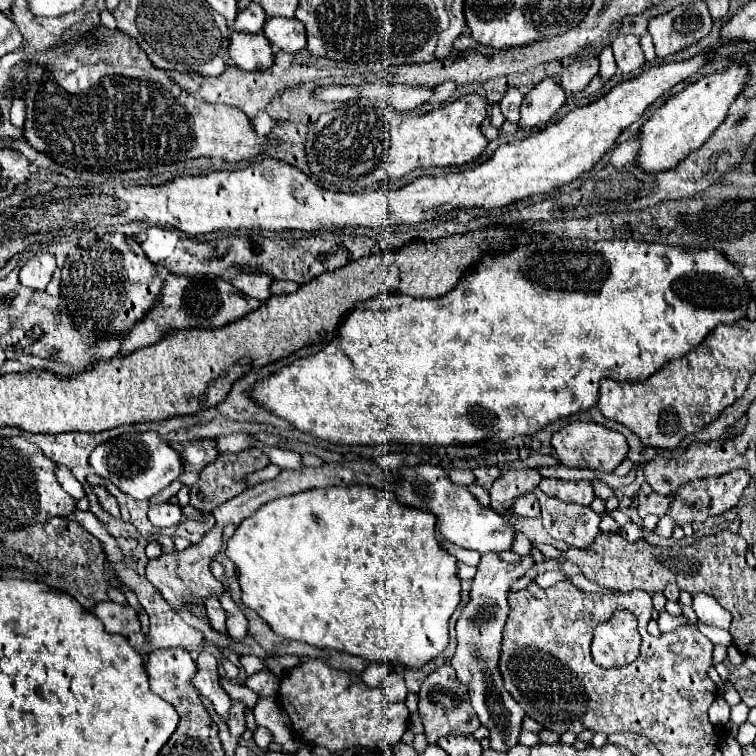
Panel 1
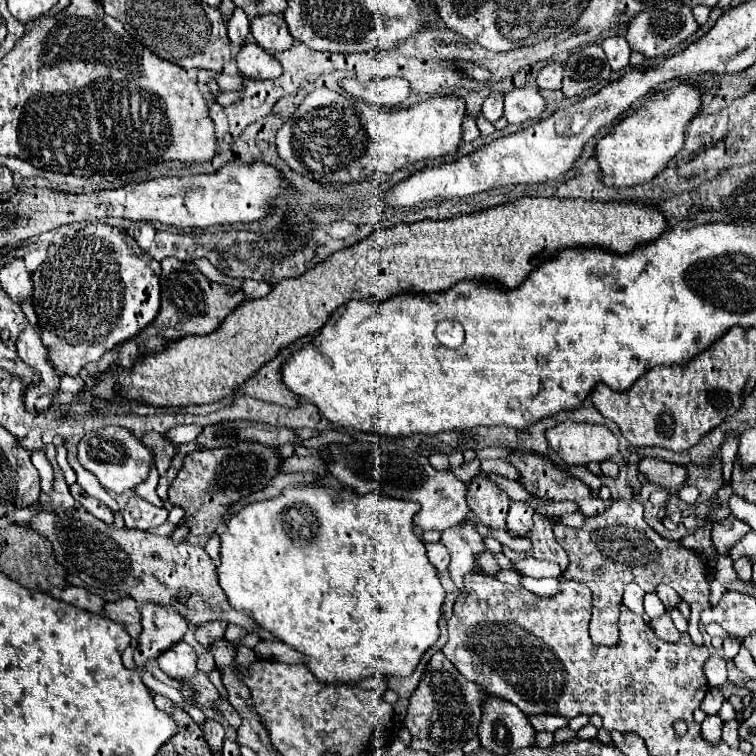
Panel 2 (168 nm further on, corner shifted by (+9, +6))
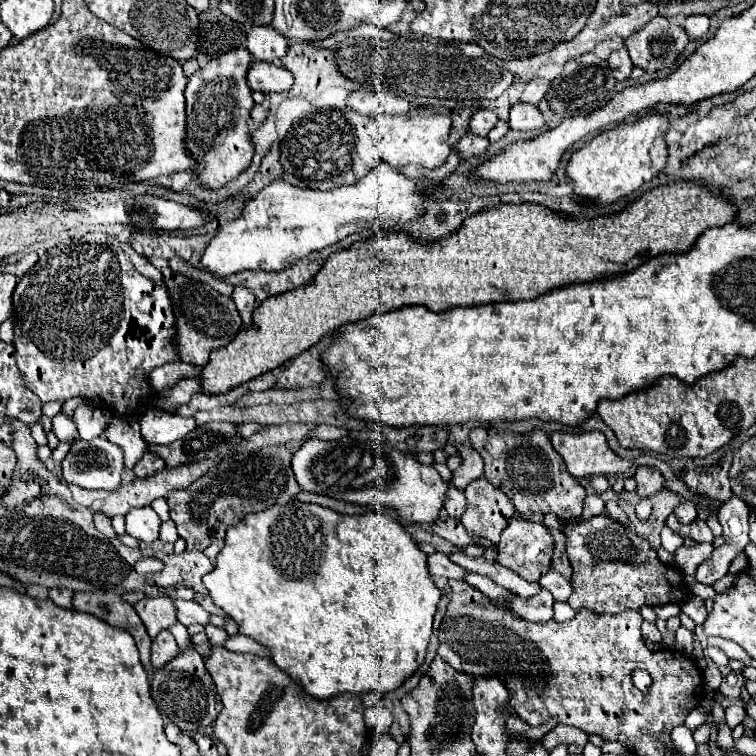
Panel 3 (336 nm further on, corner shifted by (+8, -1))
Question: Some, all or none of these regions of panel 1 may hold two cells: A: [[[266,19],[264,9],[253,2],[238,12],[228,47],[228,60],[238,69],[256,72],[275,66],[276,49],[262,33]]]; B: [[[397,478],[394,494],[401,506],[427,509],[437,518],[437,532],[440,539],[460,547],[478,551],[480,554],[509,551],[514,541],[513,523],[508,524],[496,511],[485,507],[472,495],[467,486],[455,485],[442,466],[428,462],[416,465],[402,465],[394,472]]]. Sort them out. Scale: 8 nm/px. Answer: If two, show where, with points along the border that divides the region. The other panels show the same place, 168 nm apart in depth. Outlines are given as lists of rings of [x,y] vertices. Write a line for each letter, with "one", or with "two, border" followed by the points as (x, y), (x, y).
A: two, border (232, 30), (245, 33), (261, 33)
B: one

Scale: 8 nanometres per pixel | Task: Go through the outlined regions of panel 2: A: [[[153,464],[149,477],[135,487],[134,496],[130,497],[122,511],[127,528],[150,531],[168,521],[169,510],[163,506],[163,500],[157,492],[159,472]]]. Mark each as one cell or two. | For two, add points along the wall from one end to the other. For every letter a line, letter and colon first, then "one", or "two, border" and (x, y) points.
A: two, border (134, 494), (136, 493), (152, 504), (161, 507)

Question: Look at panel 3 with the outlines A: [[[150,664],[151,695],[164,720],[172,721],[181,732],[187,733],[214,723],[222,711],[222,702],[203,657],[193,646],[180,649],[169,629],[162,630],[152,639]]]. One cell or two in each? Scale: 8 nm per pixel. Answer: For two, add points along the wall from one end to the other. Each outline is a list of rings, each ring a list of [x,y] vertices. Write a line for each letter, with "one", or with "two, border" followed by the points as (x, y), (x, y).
A: two, border (180, 649), (173, 658), (162, 666), (151, 670)

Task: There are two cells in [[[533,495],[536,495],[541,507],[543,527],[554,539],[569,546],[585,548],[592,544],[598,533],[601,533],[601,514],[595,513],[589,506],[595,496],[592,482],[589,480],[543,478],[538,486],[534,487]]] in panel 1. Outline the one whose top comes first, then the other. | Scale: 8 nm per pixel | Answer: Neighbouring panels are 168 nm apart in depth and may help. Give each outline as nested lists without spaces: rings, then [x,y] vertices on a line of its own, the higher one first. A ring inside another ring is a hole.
[[[543,478],[539,481],[538,488],[546,495],[579,505],[590,505],[595,496],[592,482],[589,480],[566,481],[559,478]]]
[[[538,486],[534,487],[533,495],[541,507],[543,527],[554,539],[585,548],[601,533],[601,514],[595,513],[589,505],[561,501],[544,494]]]

